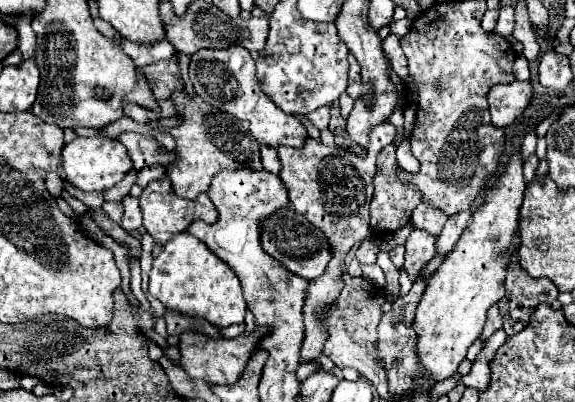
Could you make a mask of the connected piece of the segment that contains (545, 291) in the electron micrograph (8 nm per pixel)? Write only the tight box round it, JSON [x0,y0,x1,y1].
[498,256,558,336]

